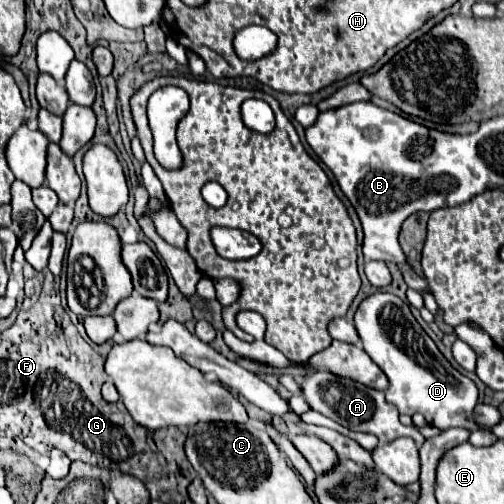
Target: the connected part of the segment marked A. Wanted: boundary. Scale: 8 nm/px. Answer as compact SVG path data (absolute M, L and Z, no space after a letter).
M326 368L308 372L306 378L300 382L300 392L302 392L302 398L308 402L308 406L312 410L336 420L338 424L342 424L342 426L346 426L350 430L374 434L382 444L392 442L392 440L396 440L400 436L410 436L418 444L422 444L426 440L416 428L408 428L398 420L398 410L396 410L394 404L386 402L384 392L372 390L372 388L368 388L364 384L358 384L356 380L336 376L336 374L328 372Z

